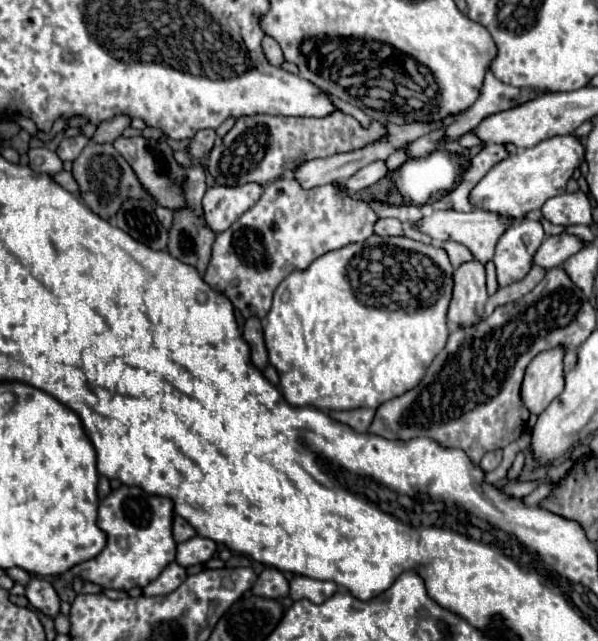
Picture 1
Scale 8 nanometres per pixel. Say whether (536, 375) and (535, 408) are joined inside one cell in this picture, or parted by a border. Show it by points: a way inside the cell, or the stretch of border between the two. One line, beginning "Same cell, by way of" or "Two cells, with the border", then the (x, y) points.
Same cell, by way of (538, 400)

